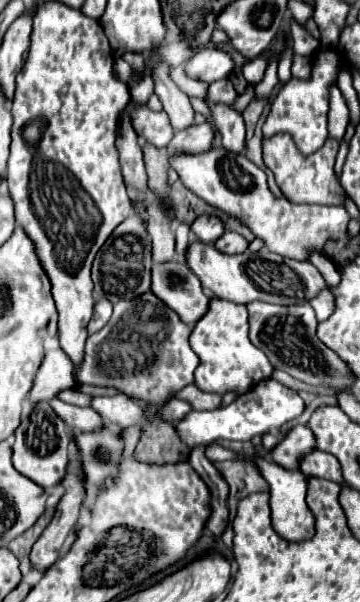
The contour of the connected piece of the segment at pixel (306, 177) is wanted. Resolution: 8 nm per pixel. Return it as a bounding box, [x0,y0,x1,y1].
[263,134,343,204]

